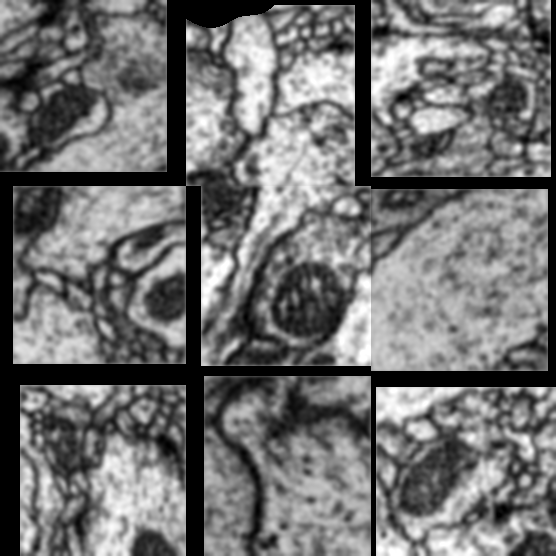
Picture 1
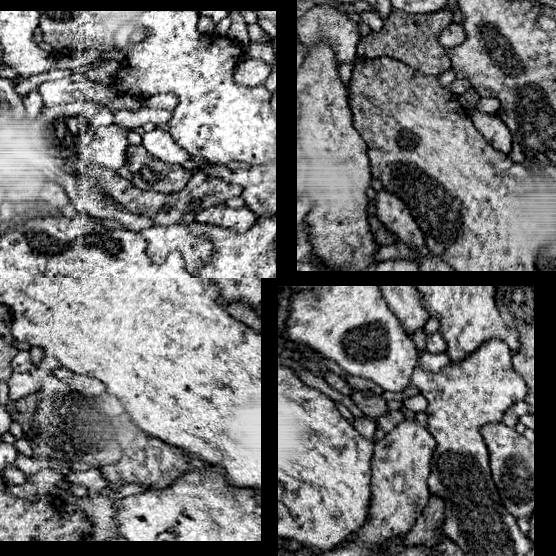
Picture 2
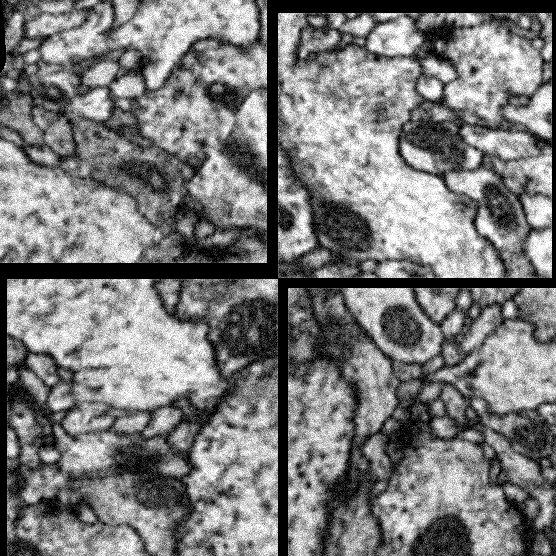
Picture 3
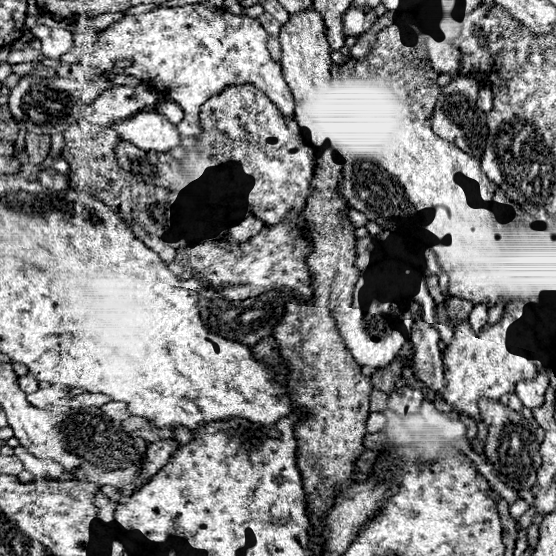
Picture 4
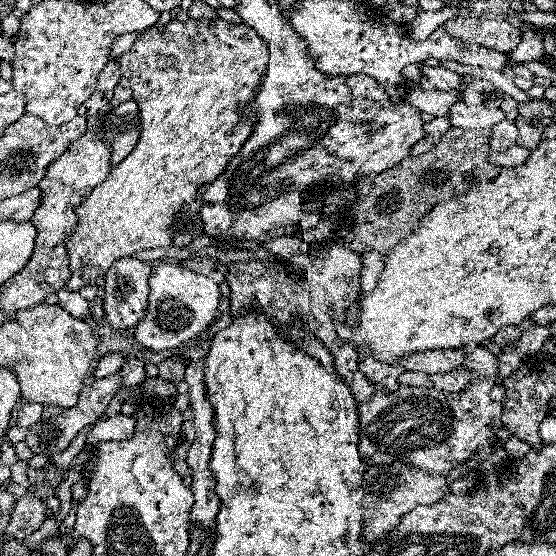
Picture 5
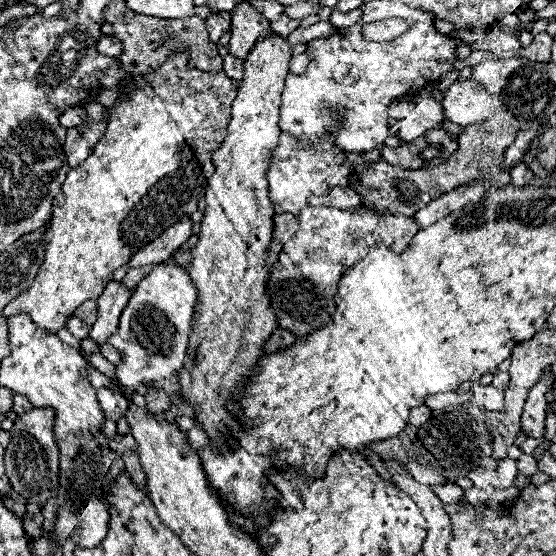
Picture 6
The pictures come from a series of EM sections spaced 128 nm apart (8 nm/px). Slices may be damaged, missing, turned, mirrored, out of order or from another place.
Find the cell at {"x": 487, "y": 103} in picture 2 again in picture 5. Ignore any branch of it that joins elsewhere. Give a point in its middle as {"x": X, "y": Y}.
{"x": 27, "y": 148}

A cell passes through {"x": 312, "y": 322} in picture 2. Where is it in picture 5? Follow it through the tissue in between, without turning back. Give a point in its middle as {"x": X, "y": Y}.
{"x": 183, "y": 299}

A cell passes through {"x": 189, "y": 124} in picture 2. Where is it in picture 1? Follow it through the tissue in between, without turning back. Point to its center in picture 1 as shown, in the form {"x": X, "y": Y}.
{"x": 377, "y": 69}

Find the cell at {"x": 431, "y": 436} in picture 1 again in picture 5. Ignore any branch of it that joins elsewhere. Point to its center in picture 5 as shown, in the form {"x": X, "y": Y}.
{"x": 411, "y": 379}

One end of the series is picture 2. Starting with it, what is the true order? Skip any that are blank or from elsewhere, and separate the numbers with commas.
2, 6, 4, 1, 3, 5

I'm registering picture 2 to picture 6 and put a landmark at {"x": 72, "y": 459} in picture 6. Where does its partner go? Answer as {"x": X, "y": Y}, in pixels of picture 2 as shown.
{"x": 473, "y": 463}

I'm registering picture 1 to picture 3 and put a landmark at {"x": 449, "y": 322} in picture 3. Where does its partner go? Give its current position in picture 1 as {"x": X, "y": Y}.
{"x": 117, "y": 286}

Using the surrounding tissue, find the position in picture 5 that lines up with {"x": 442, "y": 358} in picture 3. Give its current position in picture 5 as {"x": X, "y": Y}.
{"x": 131, "y": 348}

